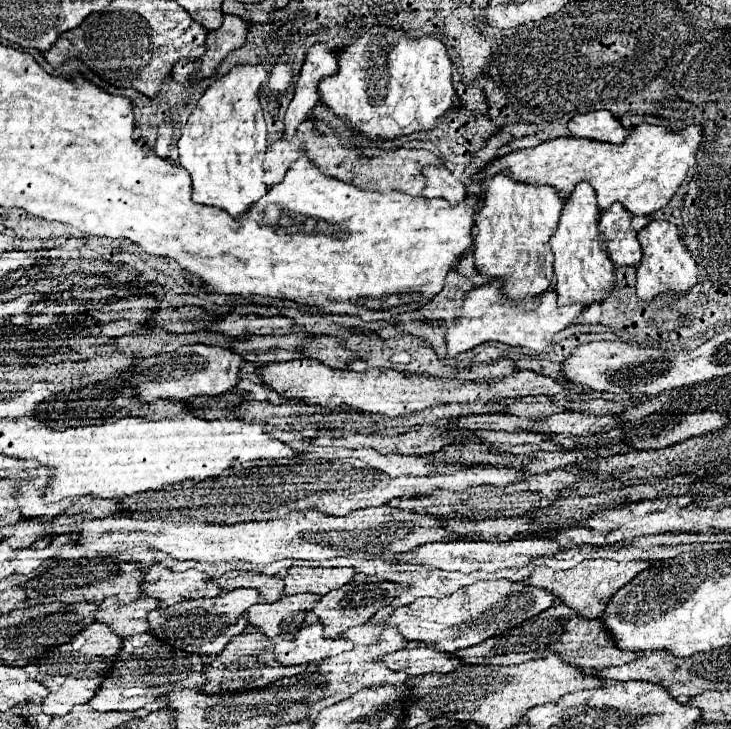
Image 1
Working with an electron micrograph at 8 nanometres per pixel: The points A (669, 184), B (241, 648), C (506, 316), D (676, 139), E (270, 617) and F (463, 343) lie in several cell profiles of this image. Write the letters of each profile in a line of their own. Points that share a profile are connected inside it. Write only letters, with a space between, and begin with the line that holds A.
A D
B
C F
E

